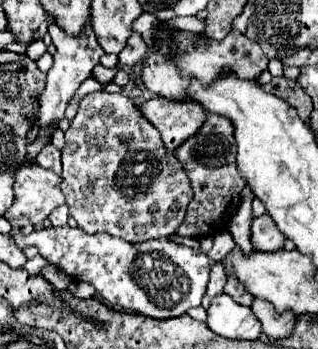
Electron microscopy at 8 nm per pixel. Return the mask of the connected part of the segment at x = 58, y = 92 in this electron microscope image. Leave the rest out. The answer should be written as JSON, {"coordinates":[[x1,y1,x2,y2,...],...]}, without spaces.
{"coordinates":[[55,23,49,27,49,35,53,37,53,45,57,47,57,51,53,55,53,67,47,73,47,87,45,87,45,91,39,97,39,107,37,107,37,113,35,113,35,121,37,121,39,129,47,129,51,125,57,125,65,117,65,107,67,107,69,99,75,95,75,91,79,89,79,85,87,77,91,77,93,67,99,65,99,59,105,53,99,47,99,43,95,39,95,33,93,33,93,29,91,29,89,23,85,27,83,35,79,35,79,37,67,35]]}

